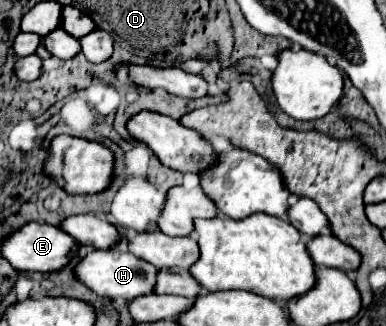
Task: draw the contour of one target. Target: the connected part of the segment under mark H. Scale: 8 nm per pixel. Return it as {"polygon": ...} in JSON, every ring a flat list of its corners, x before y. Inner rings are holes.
{"polygon":[[108,249,108,251,92,251,88,253,82,263,76,267,76,277,94,293,102,297,122,297,122,299,136,299,148,293,154,293,154,279,156,279,158,269,150,265,148,261,126,253,118,249]]}

